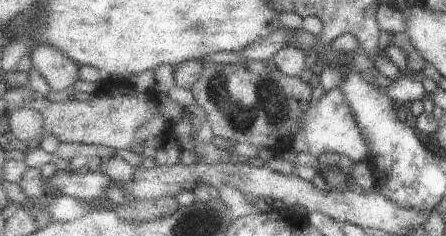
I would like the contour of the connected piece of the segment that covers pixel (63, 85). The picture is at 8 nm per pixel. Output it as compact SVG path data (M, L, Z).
M42 44L36 45L30 53L34 69L47 79L54 90L68 89L80 79L80 65L59 47Z

